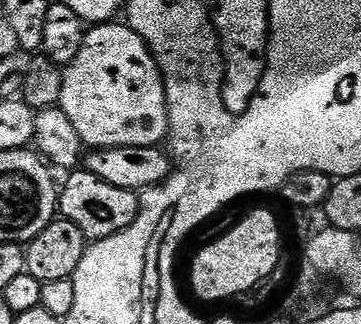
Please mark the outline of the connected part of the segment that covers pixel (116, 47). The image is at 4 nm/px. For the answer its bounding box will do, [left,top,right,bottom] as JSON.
[58,21,168,148]

